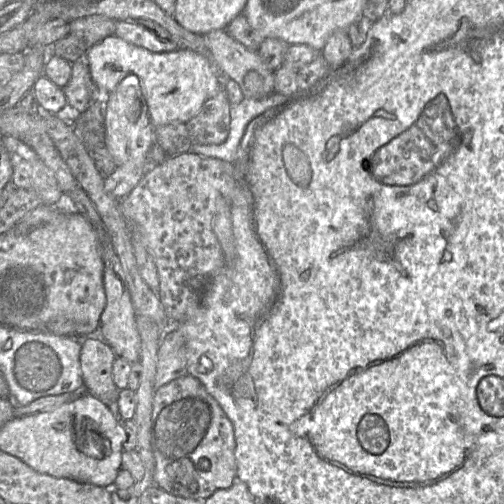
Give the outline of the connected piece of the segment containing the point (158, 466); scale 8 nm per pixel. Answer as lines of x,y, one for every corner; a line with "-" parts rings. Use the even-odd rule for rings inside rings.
189,374
155,390
151,446
155,458
154,485
173,496
206,500
215,491
227,489
237,480
233,424
203,384
-
202,458
210,461
207,470
198,467
-
192,482
198,483
197,492
190,491

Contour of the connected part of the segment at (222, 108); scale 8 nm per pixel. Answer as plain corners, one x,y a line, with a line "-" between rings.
224,88
206,100
198,113
185,123
192,143
204,145
223,143
229,134
230,107

